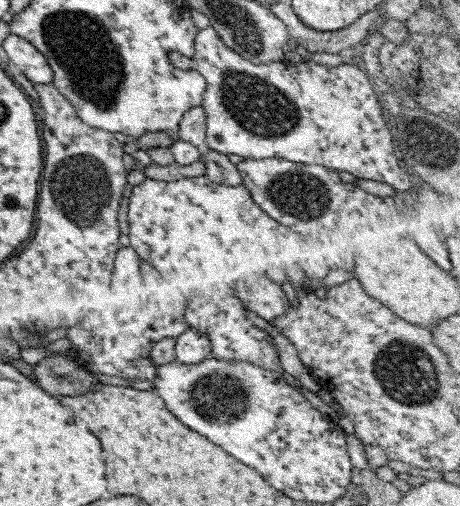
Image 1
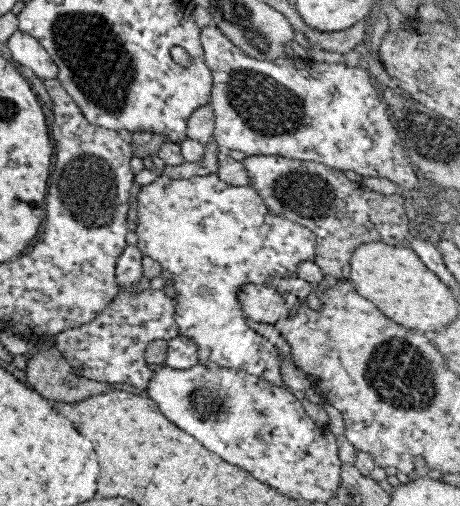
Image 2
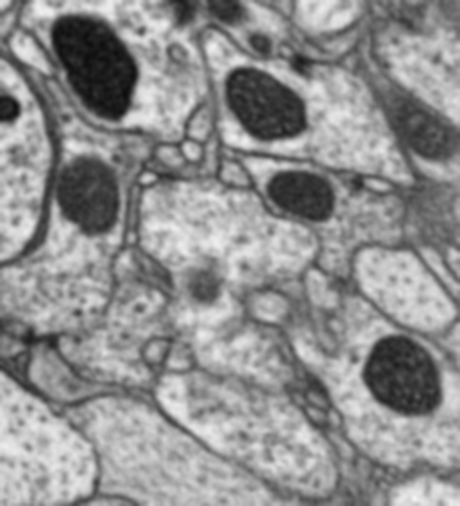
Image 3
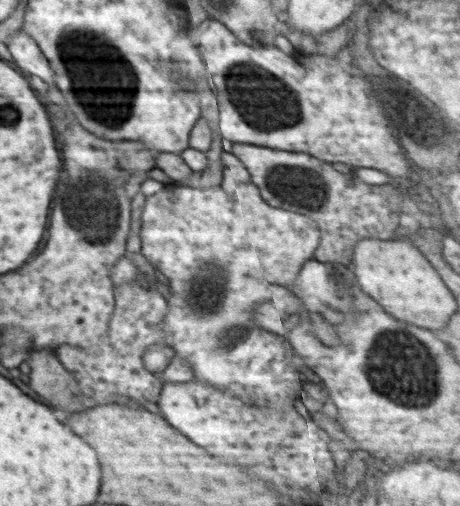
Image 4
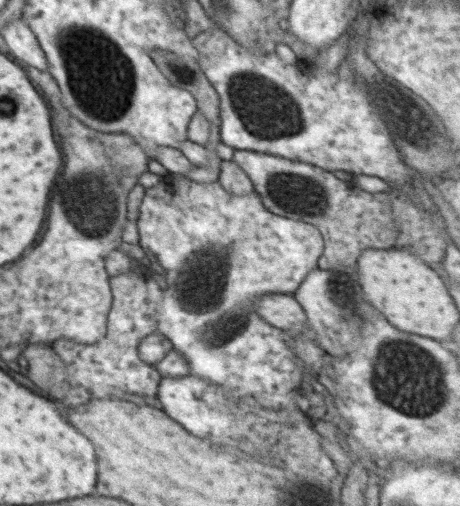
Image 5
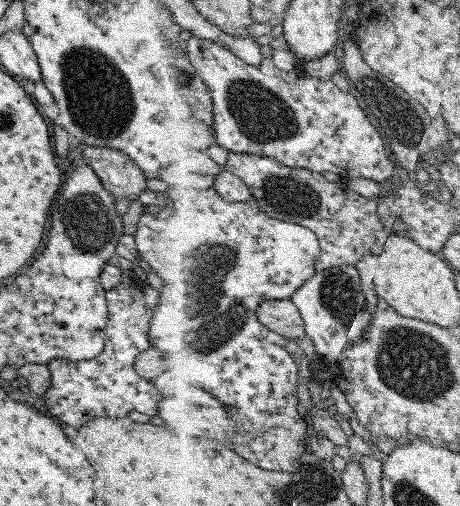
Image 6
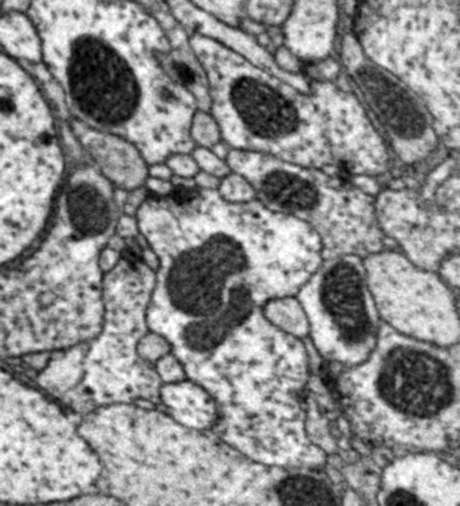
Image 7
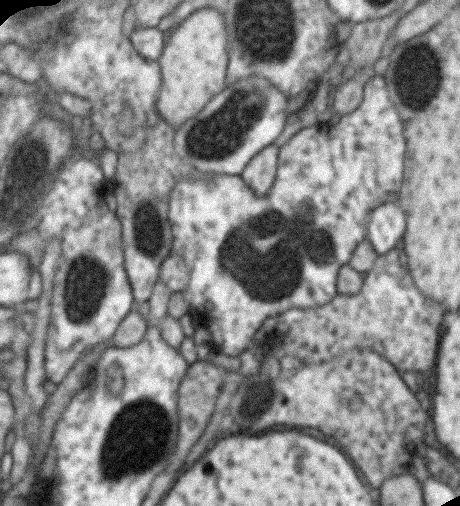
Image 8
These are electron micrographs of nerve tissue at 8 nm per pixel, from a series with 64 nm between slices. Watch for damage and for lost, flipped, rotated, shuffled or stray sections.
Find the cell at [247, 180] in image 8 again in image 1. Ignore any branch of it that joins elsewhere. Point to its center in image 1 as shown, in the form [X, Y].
[265, 299]

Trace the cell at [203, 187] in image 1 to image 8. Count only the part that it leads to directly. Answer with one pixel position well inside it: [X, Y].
[250, 258]

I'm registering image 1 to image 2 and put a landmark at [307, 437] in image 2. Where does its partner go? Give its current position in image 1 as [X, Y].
[314, 435]

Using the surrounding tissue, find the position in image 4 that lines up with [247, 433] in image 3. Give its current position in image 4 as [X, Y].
[250, 441]

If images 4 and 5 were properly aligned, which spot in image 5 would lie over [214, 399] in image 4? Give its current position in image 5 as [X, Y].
[211, 391]

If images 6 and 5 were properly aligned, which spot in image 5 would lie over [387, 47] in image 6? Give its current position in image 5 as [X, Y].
[391, 43]

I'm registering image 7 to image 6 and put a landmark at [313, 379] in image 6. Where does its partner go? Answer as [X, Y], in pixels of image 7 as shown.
[317, 375]

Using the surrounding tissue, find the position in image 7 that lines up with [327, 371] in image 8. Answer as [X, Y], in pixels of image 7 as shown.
[81, 288]

